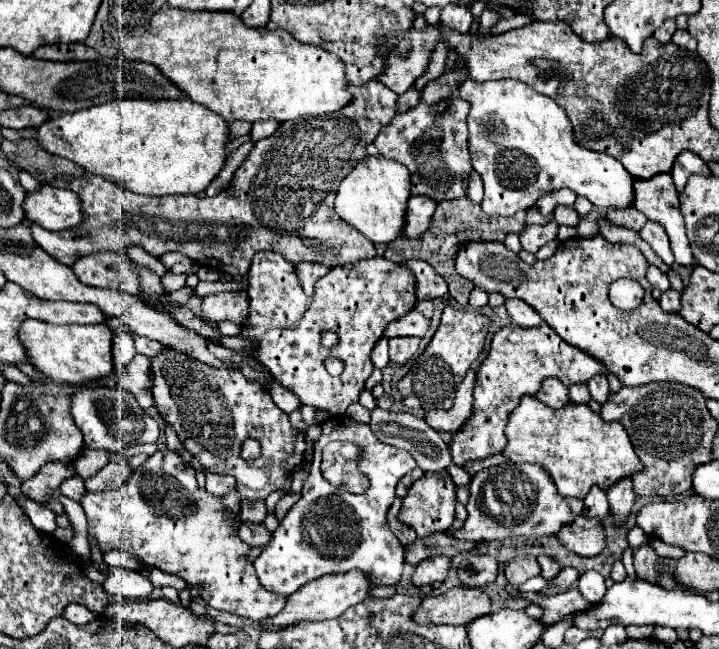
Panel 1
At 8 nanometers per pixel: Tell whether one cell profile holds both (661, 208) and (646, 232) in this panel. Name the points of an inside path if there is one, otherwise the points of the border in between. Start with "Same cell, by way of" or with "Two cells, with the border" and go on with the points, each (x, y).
Two cells, with the border (649, 221), (657, 222), (664, 227), (670, 241), (671, 251), (675, 256), (676, 265)

